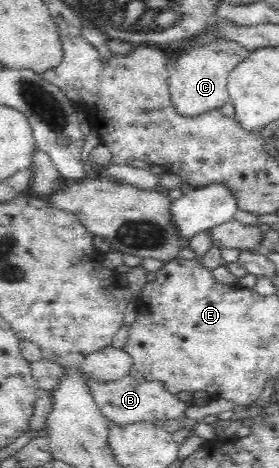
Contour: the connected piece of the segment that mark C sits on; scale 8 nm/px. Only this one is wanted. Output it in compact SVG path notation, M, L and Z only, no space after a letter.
M218 39L206 43L204 46L194 46L181 54L177 61L172 62L168 76L171 103L174 105L176 112L182 116L200 116L200 114L206 114L206 112L210 112L210 110L222 108L222 106L229 101L227 78L230 72L232 72L240 62L246 60L246 58L250 56L250 53L248 49L242 47L240 43L236 43L234 40Z

